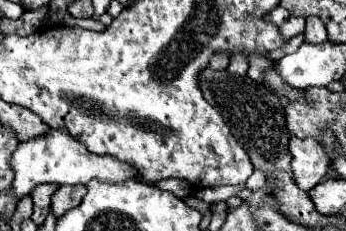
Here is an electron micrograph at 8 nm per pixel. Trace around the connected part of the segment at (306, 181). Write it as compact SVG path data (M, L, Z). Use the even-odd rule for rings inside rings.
M291 138L287 150L291 154L291 170L297 186L309 192L325 176L327 164L329 164L327 156L323 154L321 146L315 144L313 138L307 138L307 140Z

